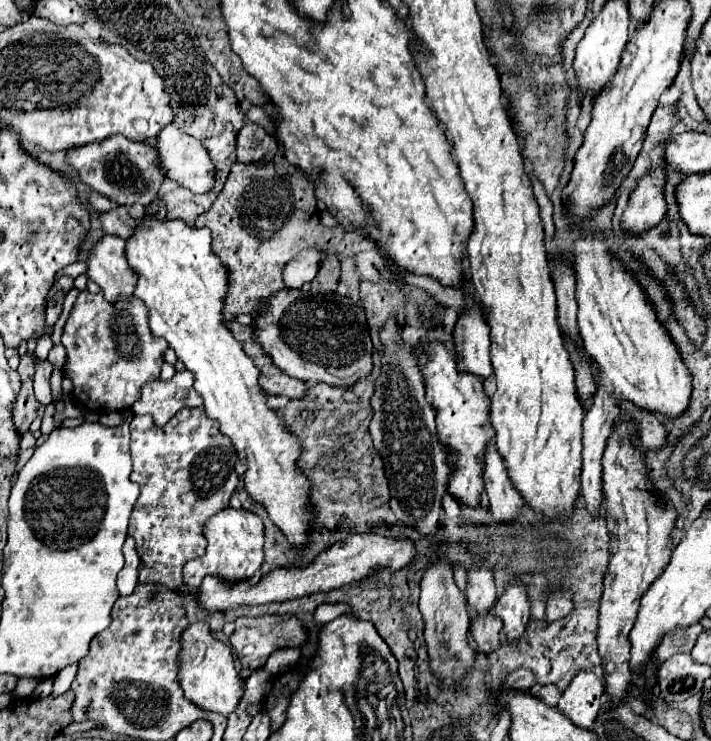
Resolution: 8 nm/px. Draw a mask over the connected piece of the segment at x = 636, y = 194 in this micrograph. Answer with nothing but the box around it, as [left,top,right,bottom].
[622,165,666,237]

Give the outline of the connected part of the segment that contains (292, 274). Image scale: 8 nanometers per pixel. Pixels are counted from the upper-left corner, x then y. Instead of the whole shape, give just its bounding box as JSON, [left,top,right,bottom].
[284,249,324,287]

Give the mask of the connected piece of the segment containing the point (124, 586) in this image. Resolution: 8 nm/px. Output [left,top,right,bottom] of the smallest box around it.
[118,537,140,595]

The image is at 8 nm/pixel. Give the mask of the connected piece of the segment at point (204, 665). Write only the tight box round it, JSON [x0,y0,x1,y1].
[180,621,244,717]

